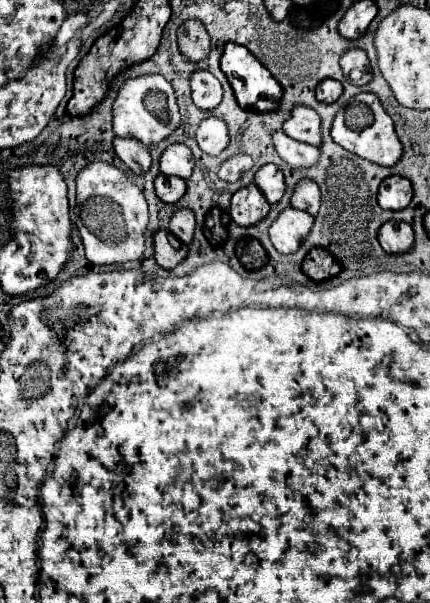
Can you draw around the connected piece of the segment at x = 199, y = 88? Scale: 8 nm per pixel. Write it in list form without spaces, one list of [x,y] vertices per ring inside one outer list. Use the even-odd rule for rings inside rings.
[[[196,70],[190,76],[190,88],[194,104],[202,110],[212,110],[222,100],[222,86],[208,70]]]

